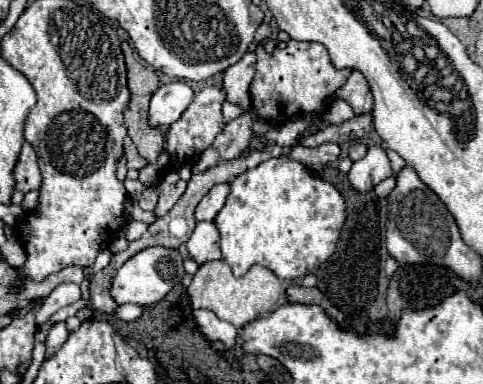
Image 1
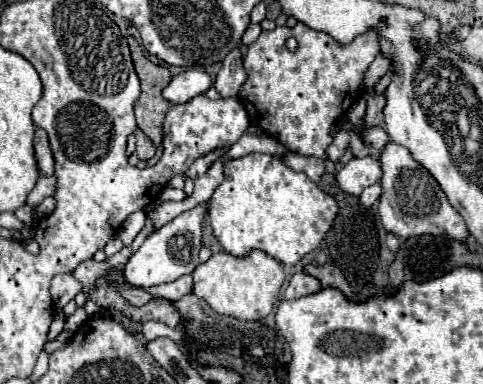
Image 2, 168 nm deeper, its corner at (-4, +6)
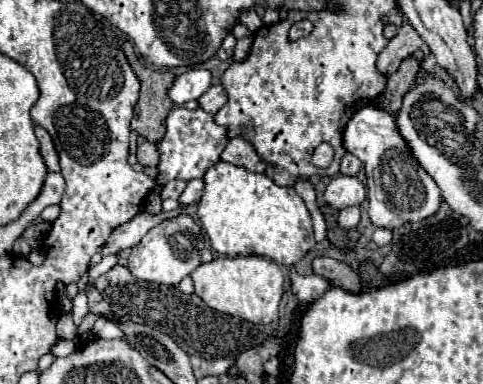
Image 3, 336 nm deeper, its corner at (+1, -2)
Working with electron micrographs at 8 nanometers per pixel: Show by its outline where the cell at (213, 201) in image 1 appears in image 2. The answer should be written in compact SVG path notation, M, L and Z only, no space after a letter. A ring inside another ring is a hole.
M196 206L188 212L182 212L172 222L164 224L160 230L152 232L146 242L140 246L138 252L130 258L130 262L124 266L124 276L130 284L150 288L164 282L174 282L176 278L184 274L192 274L194 268L200 264L198 252L202 248L202 222L204 222L206 206Z

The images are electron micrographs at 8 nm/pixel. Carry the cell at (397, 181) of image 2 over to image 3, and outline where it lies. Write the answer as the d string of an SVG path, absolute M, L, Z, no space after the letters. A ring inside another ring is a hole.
M365 106L353 114L343 134L345 150L357 156L365 166L367 190L369 190L369 218L377 228L399 228L407 222L419 222L437 214L443 198L433 178L411 156L407 144L399 132L395 132L395 120L391 114Z

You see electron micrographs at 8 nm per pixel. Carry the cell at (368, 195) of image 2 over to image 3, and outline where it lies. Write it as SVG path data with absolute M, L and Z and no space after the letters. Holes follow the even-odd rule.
M349 206L339 212L339 224L343 228L355 228L361 220L361 206Z

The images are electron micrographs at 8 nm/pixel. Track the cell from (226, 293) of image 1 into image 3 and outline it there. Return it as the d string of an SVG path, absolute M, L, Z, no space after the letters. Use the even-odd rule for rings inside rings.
M235 256L215 258L193 270L195 294L211 308L253 324L269 324L277 320L279 300L283 296L281 268L263 256Z

